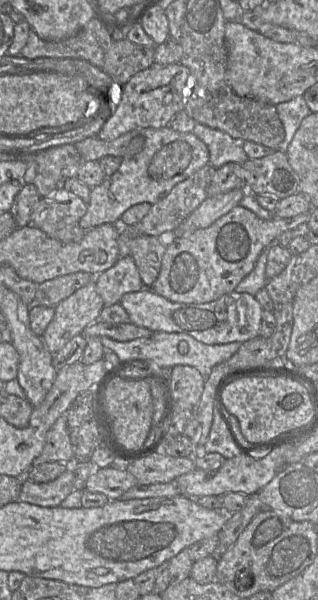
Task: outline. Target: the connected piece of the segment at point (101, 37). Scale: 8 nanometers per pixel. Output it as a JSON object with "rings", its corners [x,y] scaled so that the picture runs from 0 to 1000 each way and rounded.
{"rings":[[[299,27],[242,57],[192,68],[142,68],[97,48],[85,72],[66,83],[63,92],[85,98],[151,95],[270,100],[314,113],[381,143],[390,143],[428,122],[484,105],[484,80],[434,75],[399,65],[355,65],[340,48]]]}

